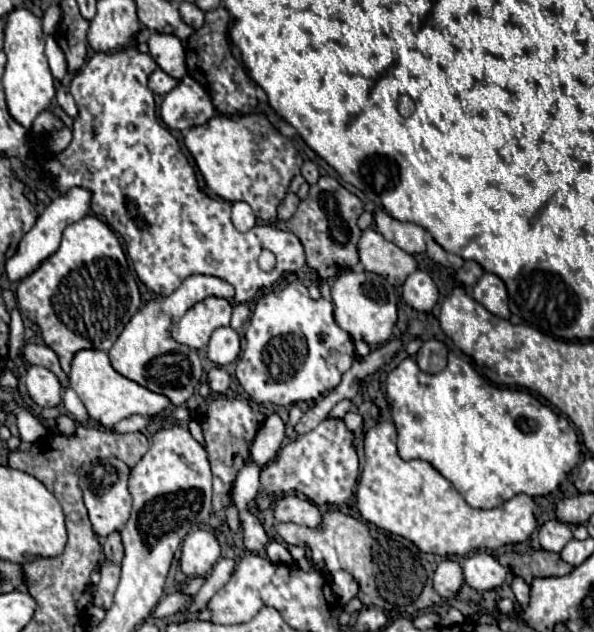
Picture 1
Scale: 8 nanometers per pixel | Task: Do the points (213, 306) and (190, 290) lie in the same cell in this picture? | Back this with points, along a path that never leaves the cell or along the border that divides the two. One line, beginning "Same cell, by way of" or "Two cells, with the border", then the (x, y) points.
Two cells, with the border (172, 326), (177, 324), (179, 319), (193, 305), (203, 301), (203, 299), (207, 299), (207, 297), (222, 297), (223, 299), (233, 301)

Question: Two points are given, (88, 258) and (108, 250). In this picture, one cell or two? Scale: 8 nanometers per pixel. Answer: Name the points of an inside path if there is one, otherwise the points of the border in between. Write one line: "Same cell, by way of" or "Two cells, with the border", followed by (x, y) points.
Same cell, by way of (95, 249)

